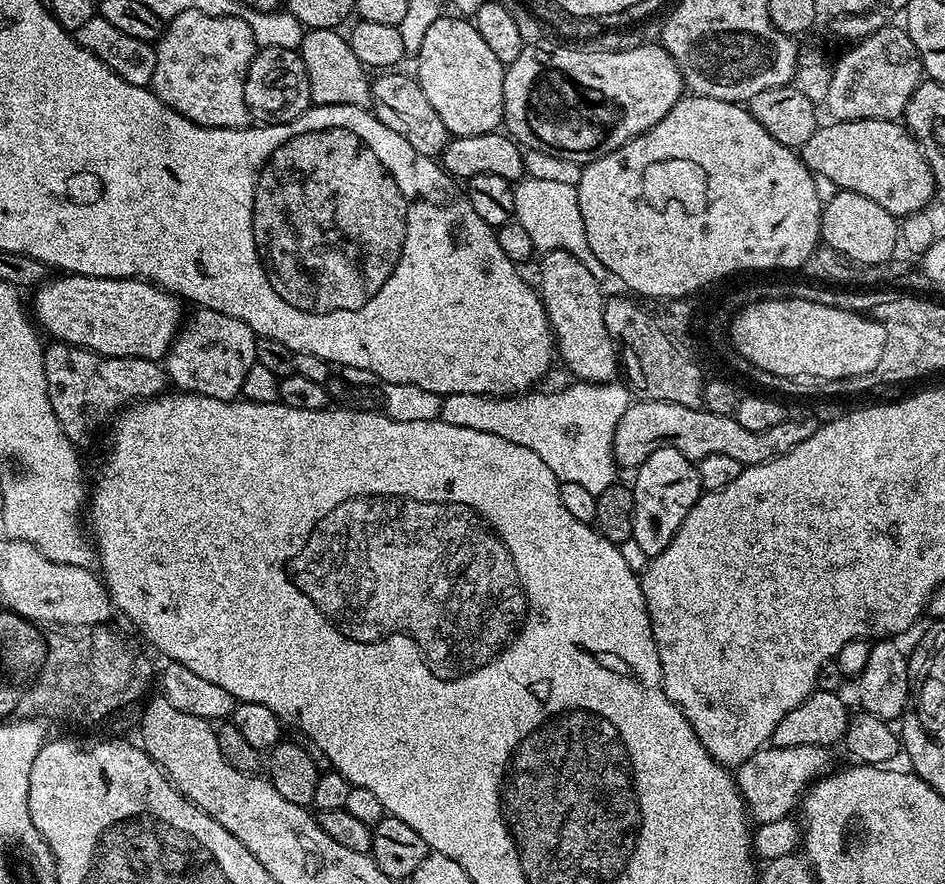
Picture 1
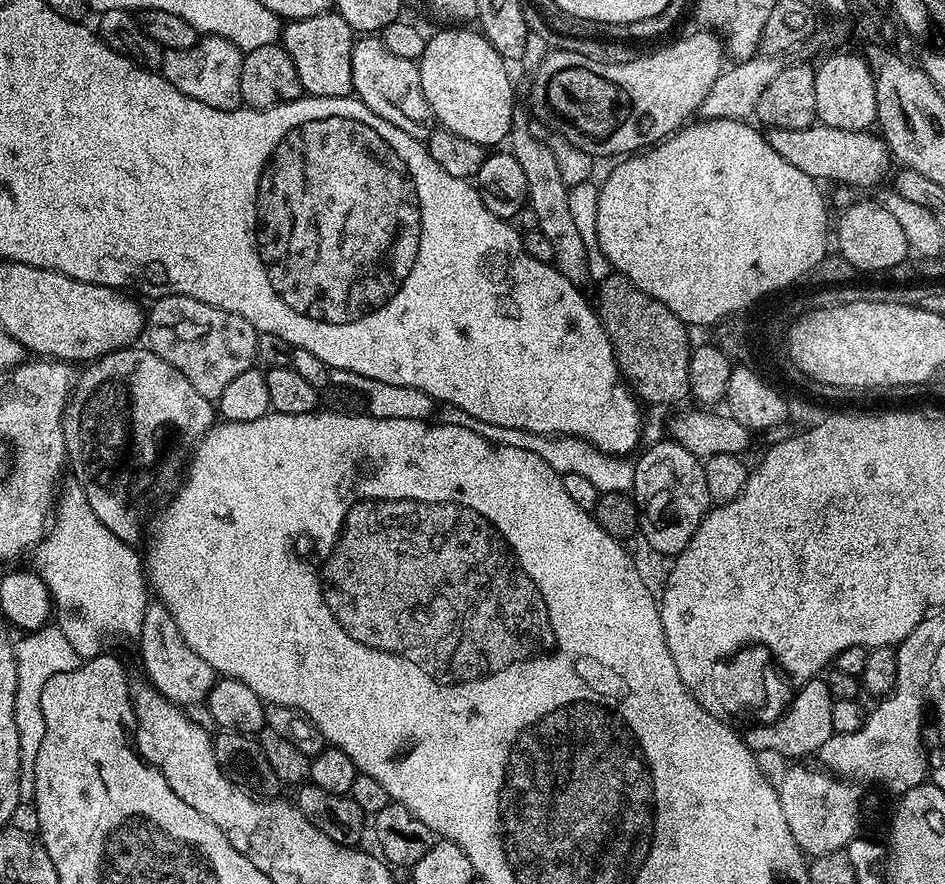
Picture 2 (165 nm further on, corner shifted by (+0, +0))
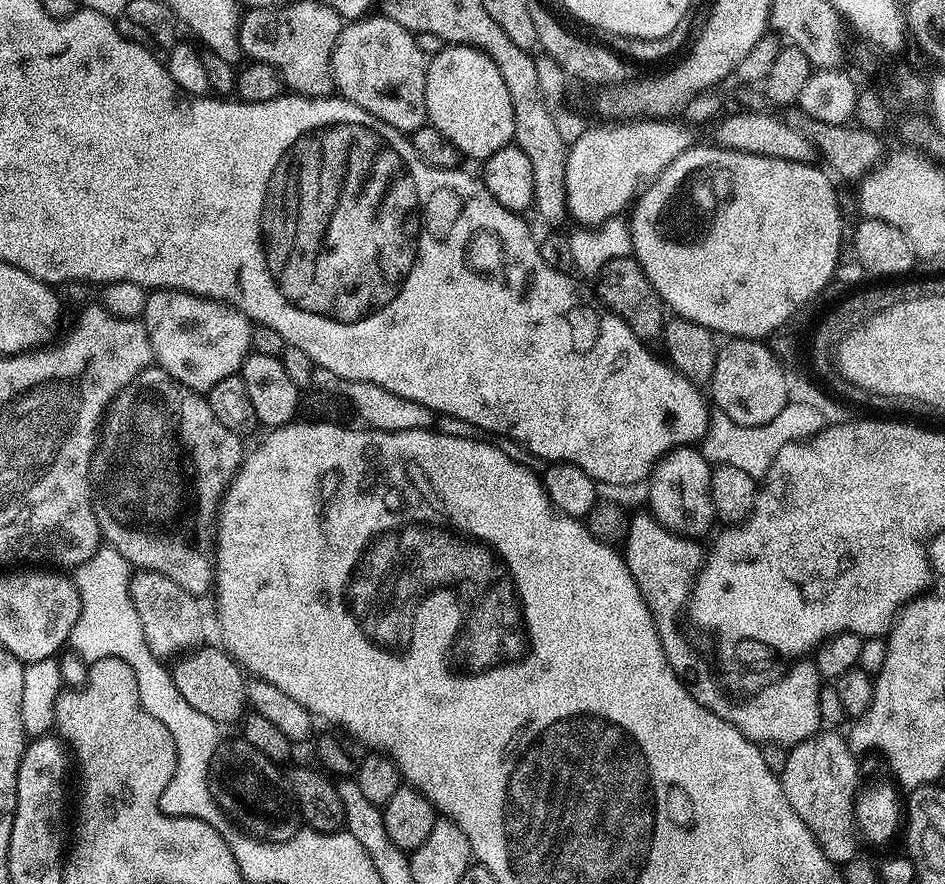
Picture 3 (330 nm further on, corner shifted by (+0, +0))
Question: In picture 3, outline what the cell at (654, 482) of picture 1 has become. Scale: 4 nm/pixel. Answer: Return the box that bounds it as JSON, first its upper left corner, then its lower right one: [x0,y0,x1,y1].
[646,446,717,538]

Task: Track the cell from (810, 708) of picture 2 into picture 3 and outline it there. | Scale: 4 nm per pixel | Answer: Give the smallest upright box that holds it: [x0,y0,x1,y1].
[622,514,822,750]

